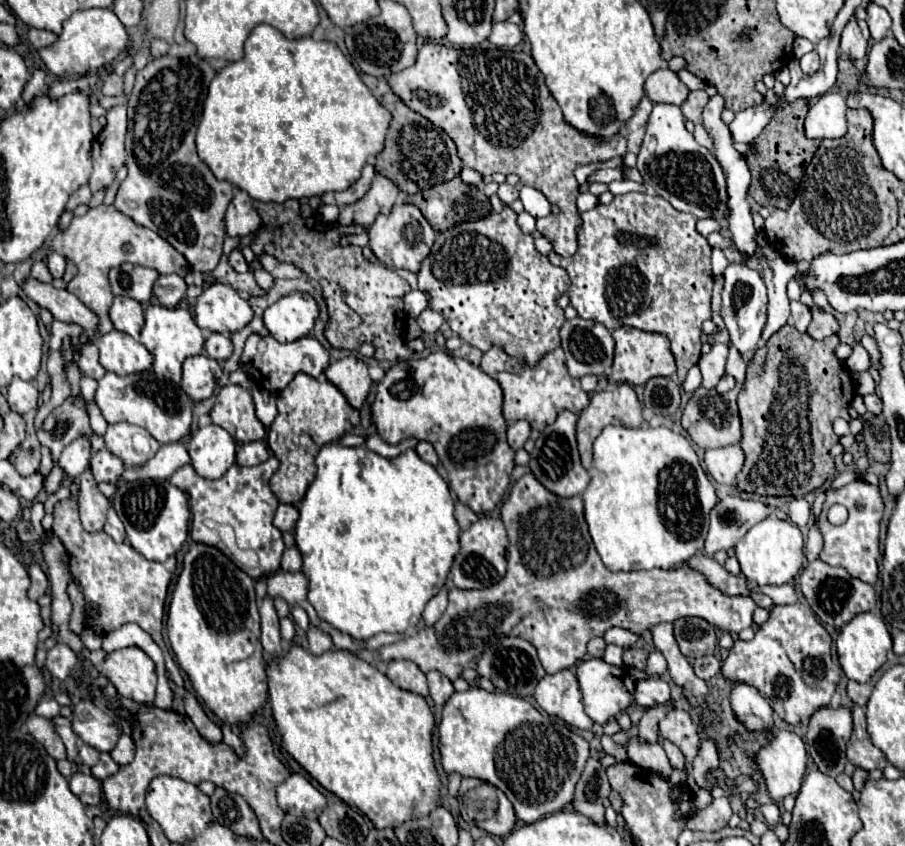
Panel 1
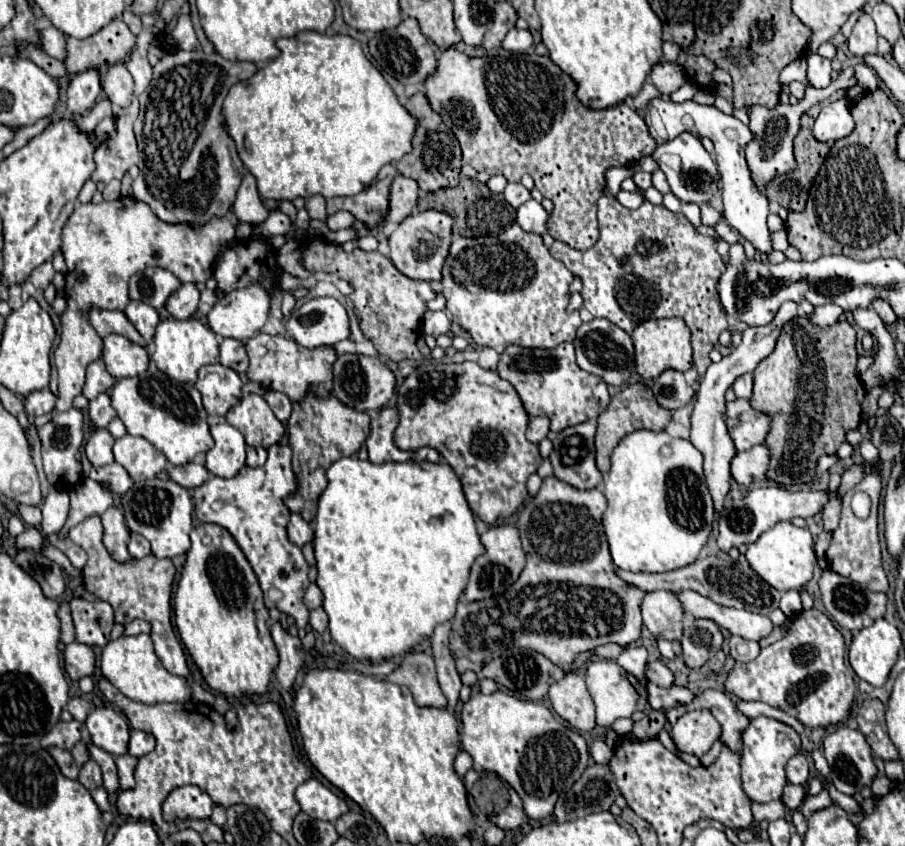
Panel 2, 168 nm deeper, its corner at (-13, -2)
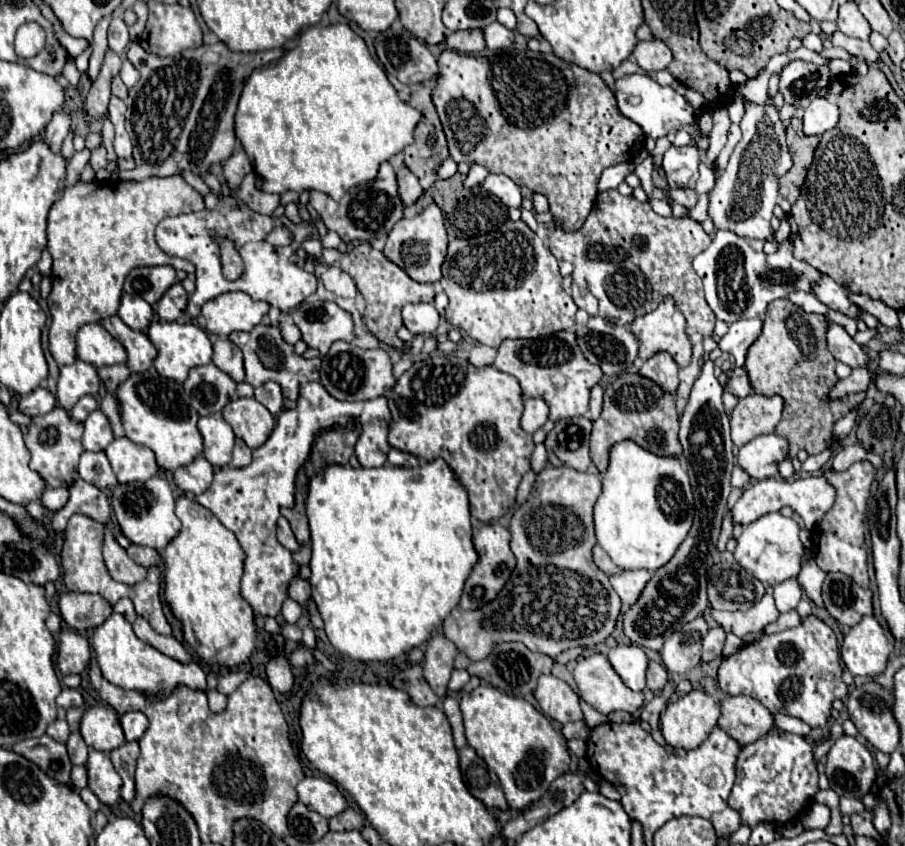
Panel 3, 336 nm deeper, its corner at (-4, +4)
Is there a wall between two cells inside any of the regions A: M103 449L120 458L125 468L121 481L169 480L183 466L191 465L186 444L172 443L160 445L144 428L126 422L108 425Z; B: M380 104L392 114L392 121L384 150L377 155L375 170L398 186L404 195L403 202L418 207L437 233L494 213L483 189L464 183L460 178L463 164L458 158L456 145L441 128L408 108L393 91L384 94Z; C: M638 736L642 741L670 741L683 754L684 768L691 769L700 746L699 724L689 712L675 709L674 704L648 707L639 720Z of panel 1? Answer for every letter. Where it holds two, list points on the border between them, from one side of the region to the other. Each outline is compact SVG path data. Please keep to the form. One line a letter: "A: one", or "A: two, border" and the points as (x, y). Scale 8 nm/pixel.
A: two, border (161, 445), (147, 461), (134, 465), (125, 471)
B: two, border (458, 175), (447, 181), (442, 181), (439, 184), (404, 196)
C: two, border (674, 709), (671, 709), (658, 723), (658, 736), (660, 739)

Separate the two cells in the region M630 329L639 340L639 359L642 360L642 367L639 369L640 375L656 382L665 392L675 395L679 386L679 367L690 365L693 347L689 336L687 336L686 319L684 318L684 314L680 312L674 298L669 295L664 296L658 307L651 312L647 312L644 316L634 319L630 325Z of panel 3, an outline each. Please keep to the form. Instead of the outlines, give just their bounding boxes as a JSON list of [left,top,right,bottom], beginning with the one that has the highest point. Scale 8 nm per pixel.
[[630,296,693,367],[639,352,679,395]]

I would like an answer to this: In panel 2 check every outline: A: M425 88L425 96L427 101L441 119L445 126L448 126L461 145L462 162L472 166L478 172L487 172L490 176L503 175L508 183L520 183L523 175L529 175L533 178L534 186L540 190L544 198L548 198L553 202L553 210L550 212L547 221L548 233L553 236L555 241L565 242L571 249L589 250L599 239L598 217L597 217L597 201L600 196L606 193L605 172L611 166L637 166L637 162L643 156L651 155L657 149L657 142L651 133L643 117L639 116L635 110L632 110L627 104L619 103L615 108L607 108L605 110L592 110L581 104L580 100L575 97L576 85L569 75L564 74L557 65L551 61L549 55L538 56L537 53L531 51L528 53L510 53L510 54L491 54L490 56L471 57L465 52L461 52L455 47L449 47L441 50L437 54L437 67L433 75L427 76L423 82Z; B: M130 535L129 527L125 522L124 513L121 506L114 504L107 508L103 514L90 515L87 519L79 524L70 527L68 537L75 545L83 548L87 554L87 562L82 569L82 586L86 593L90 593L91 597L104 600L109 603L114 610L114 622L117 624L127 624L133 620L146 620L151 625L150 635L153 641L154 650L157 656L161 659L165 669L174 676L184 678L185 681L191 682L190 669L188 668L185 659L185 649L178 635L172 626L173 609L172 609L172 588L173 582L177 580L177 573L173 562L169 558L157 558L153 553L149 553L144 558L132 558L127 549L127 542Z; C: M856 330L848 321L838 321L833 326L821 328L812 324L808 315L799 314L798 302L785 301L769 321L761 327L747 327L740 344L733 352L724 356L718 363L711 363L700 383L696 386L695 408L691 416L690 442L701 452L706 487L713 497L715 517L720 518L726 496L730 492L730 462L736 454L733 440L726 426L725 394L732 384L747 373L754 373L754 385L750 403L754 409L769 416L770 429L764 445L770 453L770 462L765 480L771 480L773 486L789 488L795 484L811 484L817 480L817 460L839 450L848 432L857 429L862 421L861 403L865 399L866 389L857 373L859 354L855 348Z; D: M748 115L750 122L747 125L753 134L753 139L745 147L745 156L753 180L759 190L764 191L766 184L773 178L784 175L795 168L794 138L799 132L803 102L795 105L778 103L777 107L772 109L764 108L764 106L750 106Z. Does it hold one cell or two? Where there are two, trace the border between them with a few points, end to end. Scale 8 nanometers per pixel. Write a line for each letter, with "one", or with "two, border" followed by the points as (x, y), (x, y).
A: one
B: two, border (100, 515), (99, 519), (103, 530), (101, 541), (104, 548), (119, 561), (131, 558)
C: two, border (798, 313), (781, 329), (773, 349), (754, 368), (754, 372)
D: one

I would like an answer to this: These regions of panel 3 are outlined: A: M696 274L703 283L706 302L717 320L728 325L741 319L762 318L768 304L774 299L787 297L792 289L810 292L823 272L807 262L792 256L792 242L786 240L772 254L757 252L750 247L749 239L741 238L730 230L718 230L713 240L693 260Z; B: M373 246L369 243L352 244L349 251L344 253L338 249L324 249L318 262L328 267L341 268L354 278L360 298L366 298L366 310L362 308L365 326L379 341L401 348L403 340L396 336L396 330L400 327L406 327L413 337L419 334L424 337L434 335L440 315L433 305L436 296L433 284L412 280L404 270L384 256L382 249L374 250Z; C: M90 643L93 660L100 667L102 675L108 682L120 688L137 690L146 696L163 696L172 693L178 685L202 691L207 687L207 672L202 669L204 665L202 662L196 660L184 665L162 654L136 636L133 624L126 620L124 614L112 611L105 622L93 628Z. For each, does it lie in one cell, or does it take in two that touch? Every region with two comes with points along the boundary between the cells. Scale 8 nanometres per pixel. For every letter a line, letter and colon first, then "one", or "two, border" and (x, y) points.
A: one
B: two, border (432, 303), (406, 303), (400, 311), (403, 326)
C: one

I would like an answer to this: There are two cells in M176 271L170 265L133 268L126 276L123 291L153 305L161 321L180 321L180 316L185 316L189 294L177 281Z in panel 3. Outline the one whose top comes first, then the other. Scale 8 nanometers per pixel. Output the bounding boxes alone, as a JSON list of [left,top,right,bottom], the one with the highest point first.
[[123,265,177,306],[154,281,189,322]]

